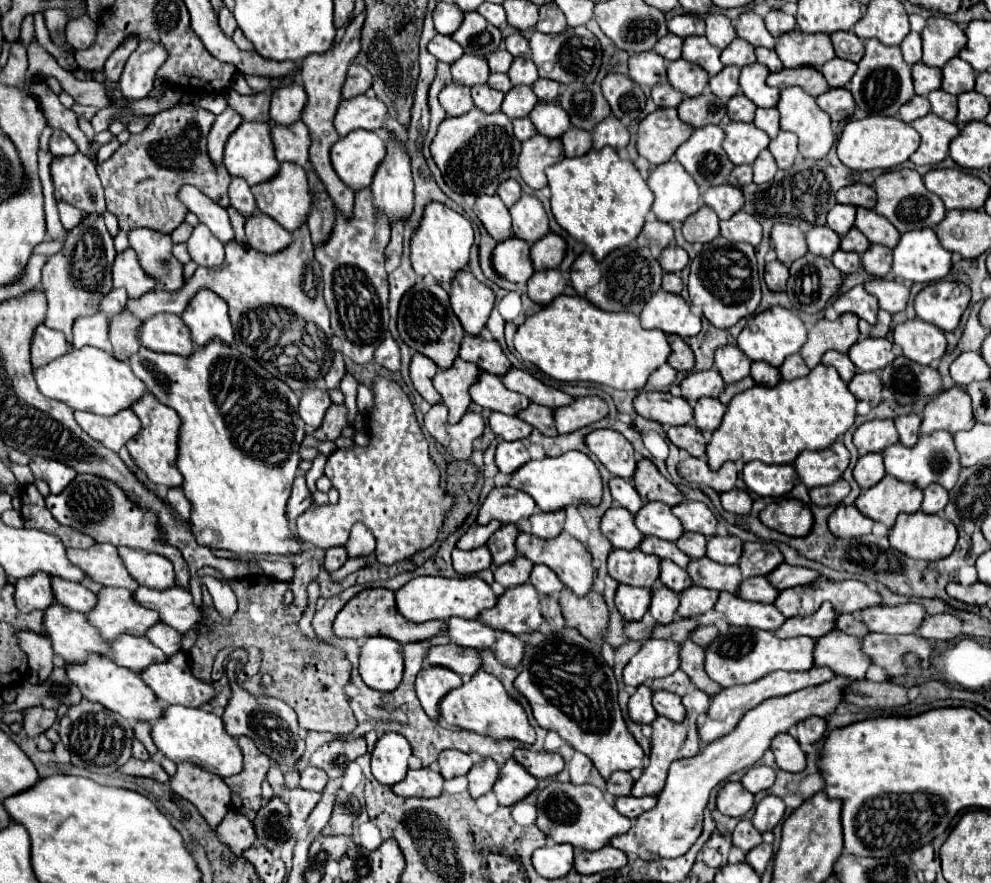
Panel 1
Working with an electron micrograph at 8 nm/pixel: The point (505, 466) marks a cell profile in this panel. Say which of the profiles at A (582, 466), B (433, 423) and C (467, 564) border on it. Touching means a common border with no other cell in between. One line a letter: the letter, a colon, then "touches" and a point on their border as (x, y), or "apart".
A: touches (520, 467)
B: apart
C: apart

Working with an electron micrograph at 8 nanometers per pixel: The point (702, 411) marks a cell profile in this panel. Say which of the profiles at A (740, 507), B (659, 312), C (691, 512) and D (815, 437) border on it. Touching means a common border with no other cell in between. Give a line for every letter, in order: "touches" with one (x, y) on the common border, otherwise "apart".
A: apart
B: apart
C: apart
D: touches (719, 425)

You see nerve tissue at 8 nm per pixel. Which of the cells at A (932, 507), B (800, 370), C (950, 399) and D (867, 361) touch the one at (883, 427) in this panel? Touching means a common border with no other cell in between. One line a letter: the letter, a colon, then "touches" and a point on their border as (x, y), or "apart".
A: apart
B: apart
C: apart
D: apart

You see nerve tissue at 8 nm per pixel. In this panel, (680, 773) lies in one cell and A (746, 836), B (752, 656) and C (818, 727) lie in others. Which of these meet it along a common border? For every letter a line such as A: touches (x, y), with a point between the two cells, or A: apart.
A: apart
B: apart
C: touches (811, 715)

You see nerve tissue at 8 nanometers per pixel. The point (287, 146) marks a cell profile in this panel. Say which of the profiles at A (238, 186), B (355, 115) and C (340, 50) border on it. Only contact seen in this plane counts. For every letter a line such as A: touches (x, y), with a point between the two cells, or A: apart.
A: apart
B: apart
C: touches (310, 139)

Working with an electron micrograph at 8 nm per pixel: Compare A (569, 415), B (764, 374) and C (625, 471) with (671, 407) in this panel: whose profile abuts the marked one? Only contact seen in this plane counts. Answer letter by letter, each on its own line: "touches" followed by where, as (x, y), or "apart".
A: apart
B: apart
C: apart

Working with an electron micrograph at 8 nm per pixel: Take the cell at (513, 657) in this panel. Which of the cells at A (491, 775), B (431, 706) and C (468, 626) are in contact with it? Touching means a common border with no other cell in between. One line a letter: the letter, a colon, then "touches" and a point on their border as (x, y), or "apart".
A: apart
B: apart
C: touches (496, 639)

